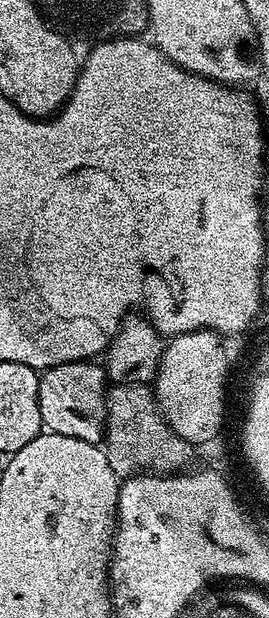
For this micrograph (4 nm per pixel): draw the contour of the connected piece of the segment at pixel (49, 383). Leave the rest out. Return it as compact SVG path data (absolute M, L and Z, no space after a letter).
M81 362L78 364L63 364L57 368L45 368L40 372L38 382L38 410L42 410L44 428L54 434L82 438L82 442L100 444L104 438L103 427L106 422L106 398L108 388L103 367L96 362Z

